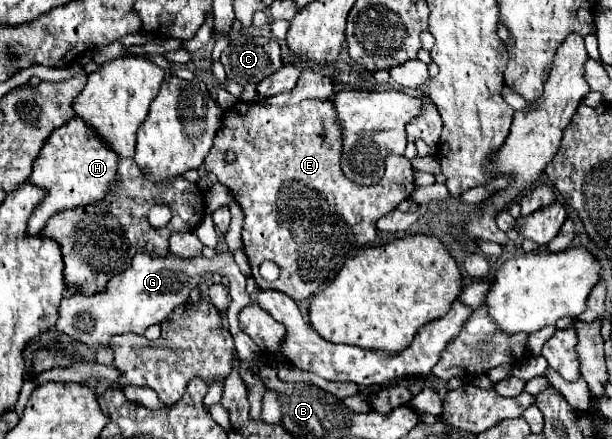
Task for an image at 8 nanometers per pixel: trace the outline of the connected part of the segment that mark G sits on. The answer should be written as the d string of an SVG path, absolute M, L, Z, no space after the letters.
M136 253L132 257L132 265L120 273L114 275L108 283L106 291L94 293L94 295L72 295L64 297L60 305L60 319L56 323L56 329L60 333L66 333L74 339L82 339L86 345L98 347L110 343L110 337L118 333L138 333L144 335L144 331L154 325L162 323L178 305L184 305L190 297L190 291L196 289L202 283L202 277L206 273L218 273L228 279L230 283L231 303L227 310L228 329L233 337L237 354L242 361L254 361L260 355L256 344L239 327L238 311L247 305L246 302L246 277L240 273L238 265L234 263L230 253L218 253L214 257L196 255L190 259L166 255L156 257L148 253Z

